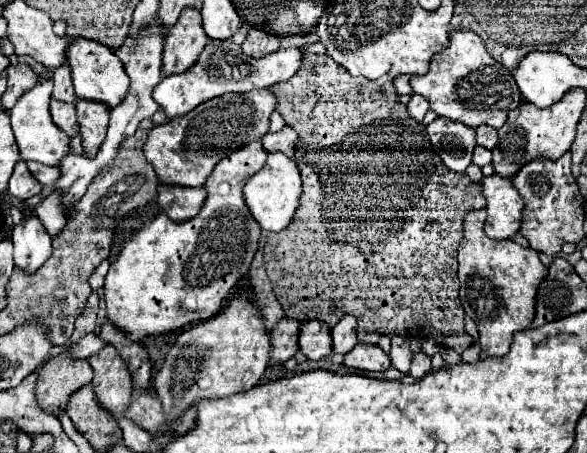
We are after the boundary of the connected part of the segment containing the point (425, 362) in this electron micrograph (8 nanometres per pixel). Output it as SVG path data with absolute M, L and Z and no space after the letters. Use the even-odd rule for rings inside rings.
M419 351L419 353L413 357L413 361L411 361L411 371L409 371L409 375L415 377L415 379L421 379L421 377L427 375L429 371L431 371L431 357L425 355L423 351Z

